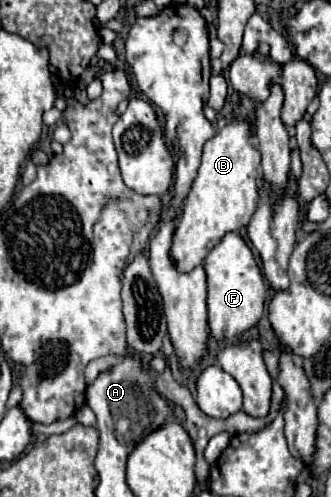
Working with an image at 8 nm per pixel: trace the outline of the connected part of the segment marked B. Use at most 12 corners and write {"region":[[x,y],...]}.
{"region":[[234,117],[204,143],[172,257],[200,265],[258,207],[260,151]]}

